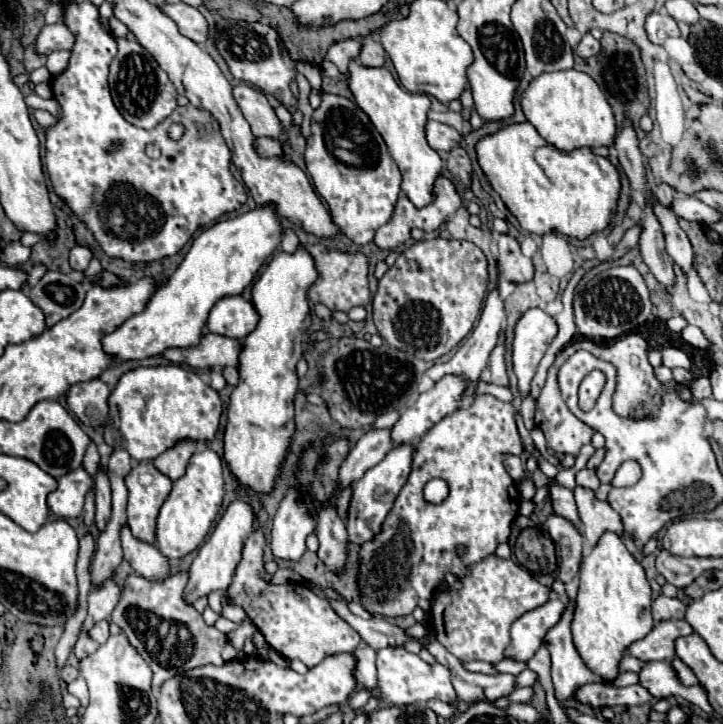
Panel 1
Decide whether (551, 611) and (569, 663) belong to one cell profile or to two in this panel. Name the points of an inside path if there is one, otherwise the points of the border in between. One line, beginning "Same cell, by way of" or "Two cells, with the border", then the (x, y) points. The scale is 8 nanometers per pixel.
Two cells, with the border (544, 644), (545, 635), (549, 632), (549, 629), (552, 629), (561, 620), (566, 604)

